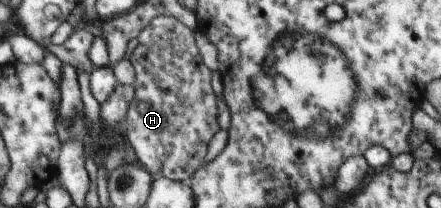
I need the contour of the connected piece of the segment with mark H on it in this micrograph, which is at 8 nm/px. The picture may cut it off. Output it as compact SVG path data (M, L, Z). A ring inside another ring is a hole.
M174 16L156 18L139 37L139 47L131 56L137 72L137 100L129 111L126 140L130 142L138 157L138 162L146 168L154 179L168 178L174 181L191 180L205 166L210 142L220 132L218 122L218 98L212 86L213 71L205 65L199 48L196 32Z

